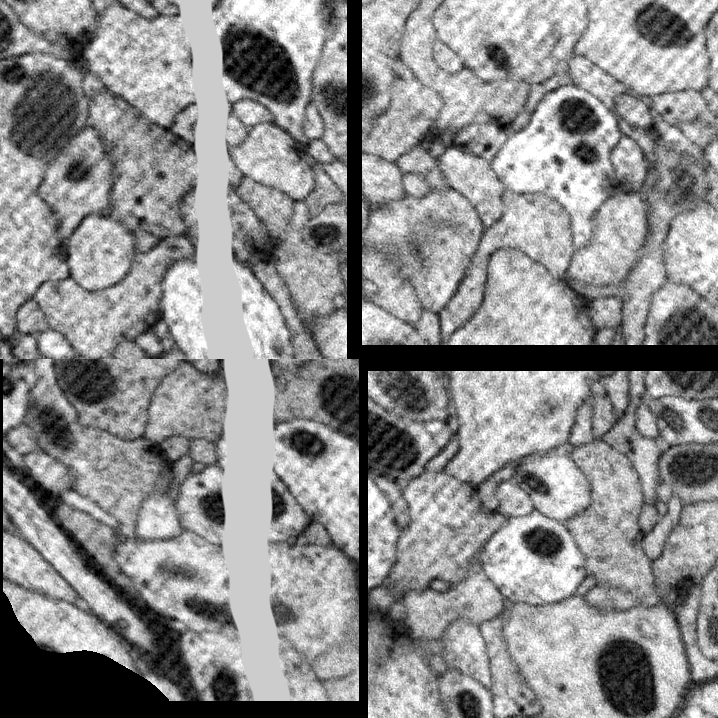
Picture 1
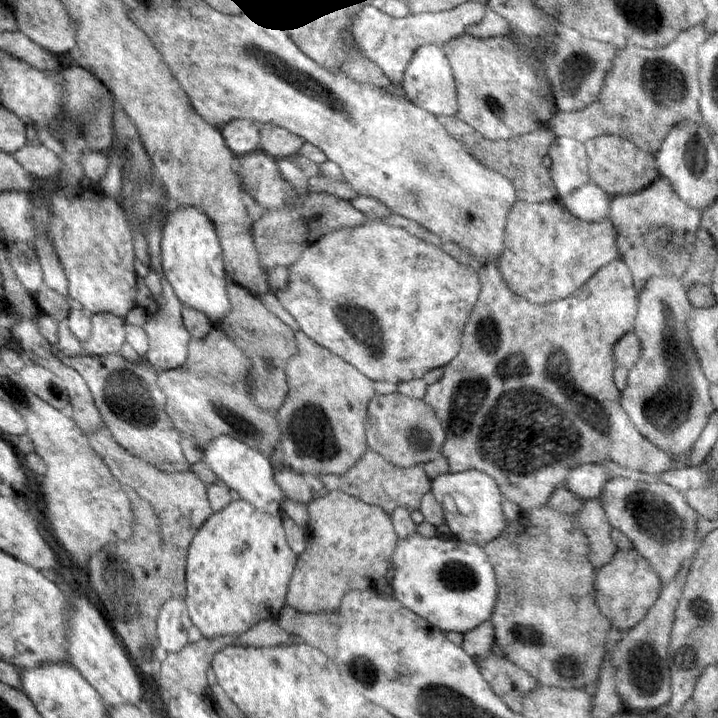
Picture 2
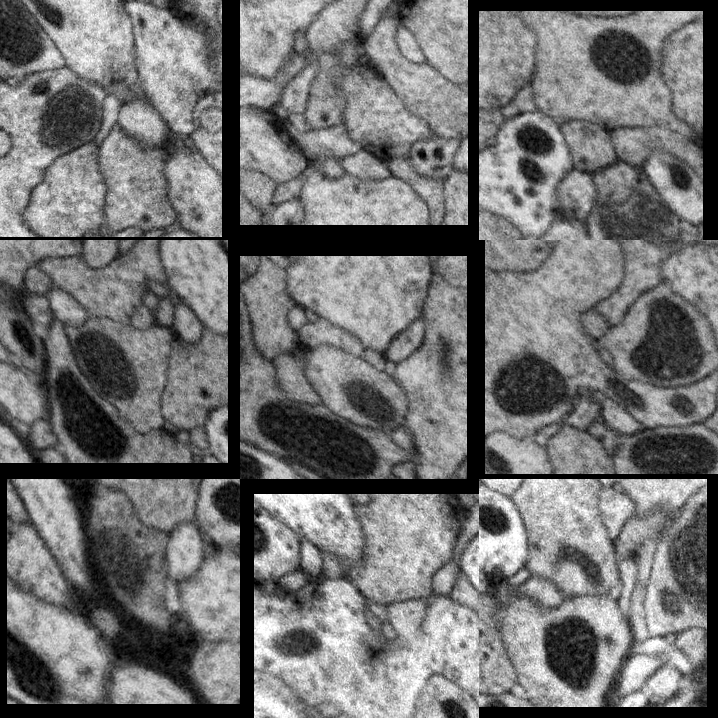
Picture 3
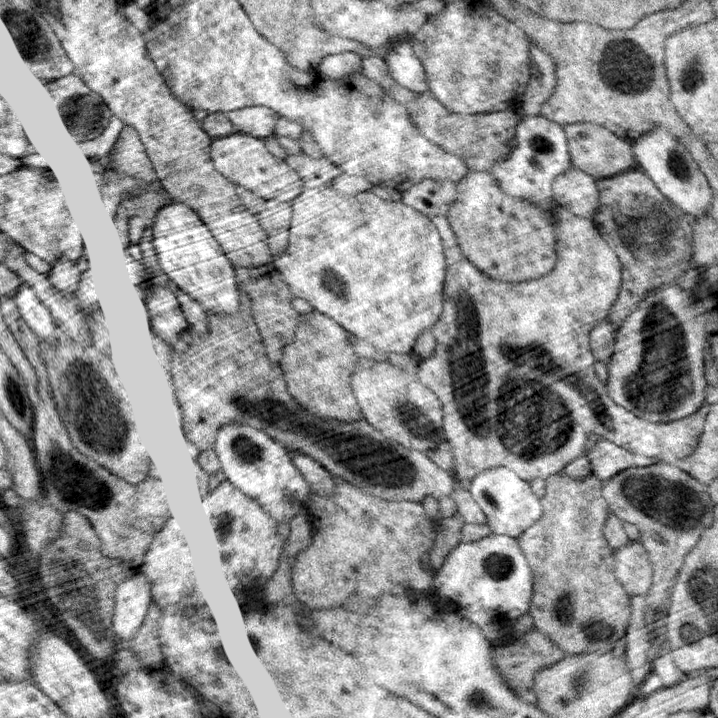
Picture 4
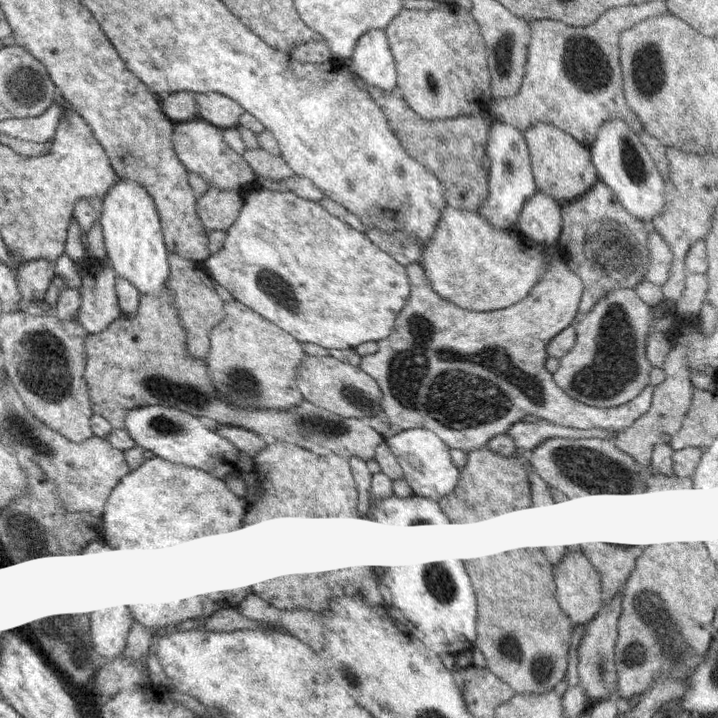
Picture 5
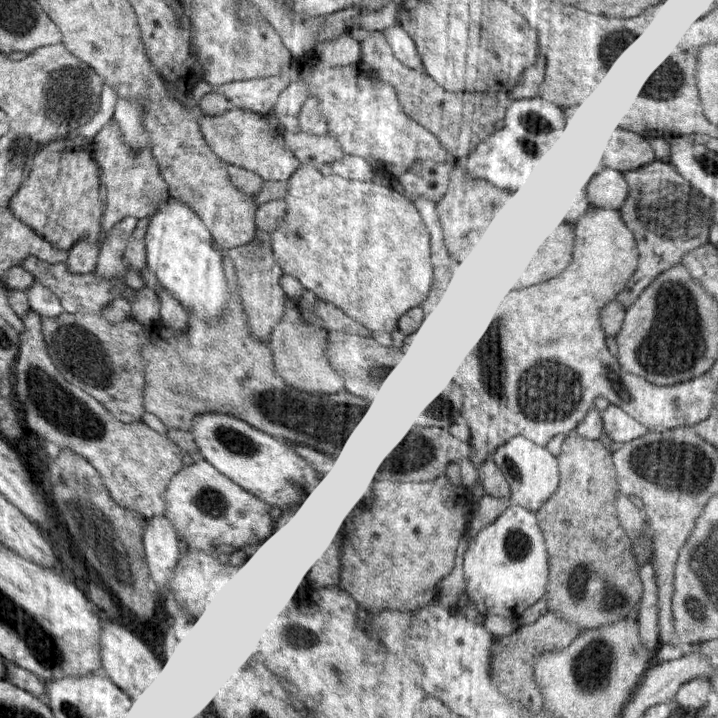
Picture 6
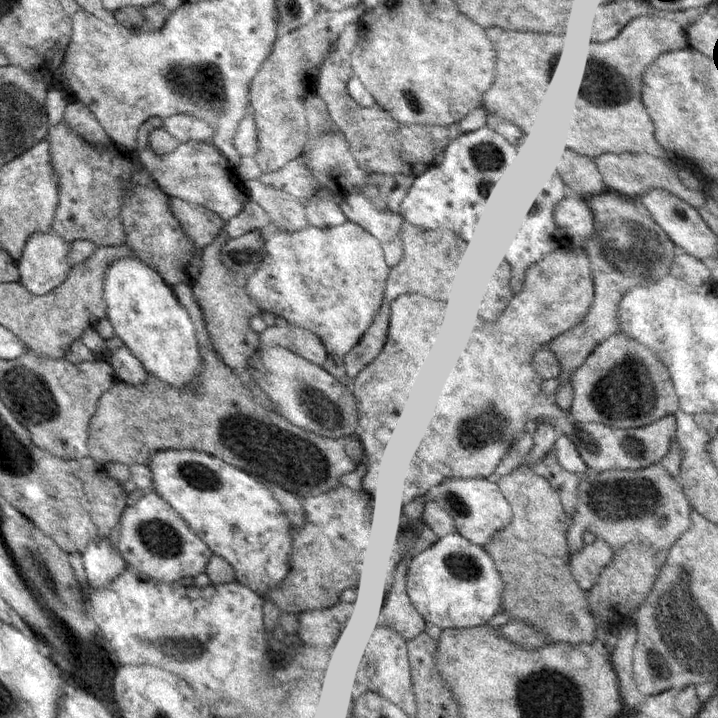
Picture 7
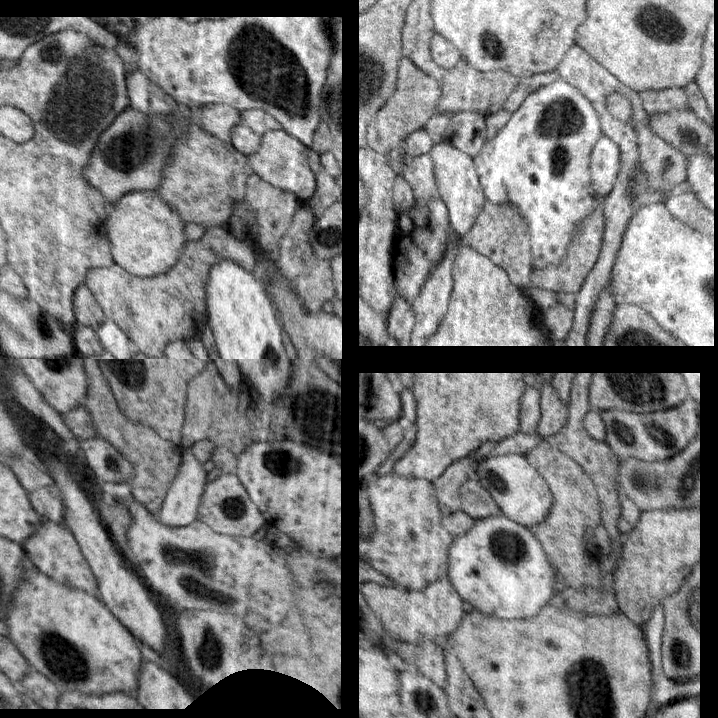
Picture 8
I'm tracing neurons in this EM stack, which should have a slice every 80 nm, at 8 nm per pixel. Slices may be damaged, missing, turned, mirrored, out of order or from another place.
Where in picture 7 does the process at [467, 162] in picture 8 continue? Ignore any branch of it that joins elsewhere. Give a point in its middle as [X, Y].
[387, 227]

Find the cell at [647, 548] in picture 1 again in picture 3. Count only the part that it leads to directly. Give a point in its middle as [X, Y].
[617, 508]

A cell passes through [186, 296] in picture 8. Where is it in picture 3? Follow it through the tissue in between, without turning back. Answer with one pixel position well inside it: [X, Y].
[112, 293]

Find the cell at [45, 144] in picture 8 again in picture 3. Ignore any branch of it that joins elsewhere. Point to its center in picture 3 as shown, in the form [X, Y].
[53, 116]

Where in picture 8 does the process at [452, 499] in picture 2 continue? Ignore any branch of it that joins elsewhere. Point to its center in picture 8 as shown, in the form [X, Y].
[522, 492]

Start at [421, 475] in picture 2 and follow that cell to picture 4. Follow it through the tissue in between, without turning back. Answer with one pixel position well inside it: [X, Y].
[232, 378]

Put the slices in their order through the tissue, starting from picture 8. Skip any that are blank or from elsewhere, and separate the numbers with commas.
8, 1, 7, 3, 6, 4, 5, 2

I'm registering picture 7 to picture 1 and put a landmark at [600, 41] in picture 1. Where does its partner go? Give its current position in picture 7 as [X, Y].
[514, 85]

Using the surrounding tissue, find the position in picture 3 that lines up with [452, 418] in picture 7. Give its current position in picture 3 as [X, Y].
[495, 381]

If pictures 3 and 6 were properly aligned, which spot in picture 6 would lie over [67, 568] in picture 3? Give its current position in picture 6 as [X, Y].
[52, 538]

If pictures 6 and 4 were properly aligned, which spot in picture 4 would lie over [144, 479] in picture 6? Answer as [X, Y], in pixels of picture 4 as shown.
[138, 532]

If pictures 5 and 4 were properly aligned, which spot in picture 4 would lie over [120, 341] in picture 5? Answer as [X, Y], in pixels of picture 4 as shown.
[192, 350]

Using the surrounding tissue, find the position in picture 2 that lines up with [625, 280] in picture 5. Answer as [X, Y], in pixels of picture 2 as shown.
[674, 277]

